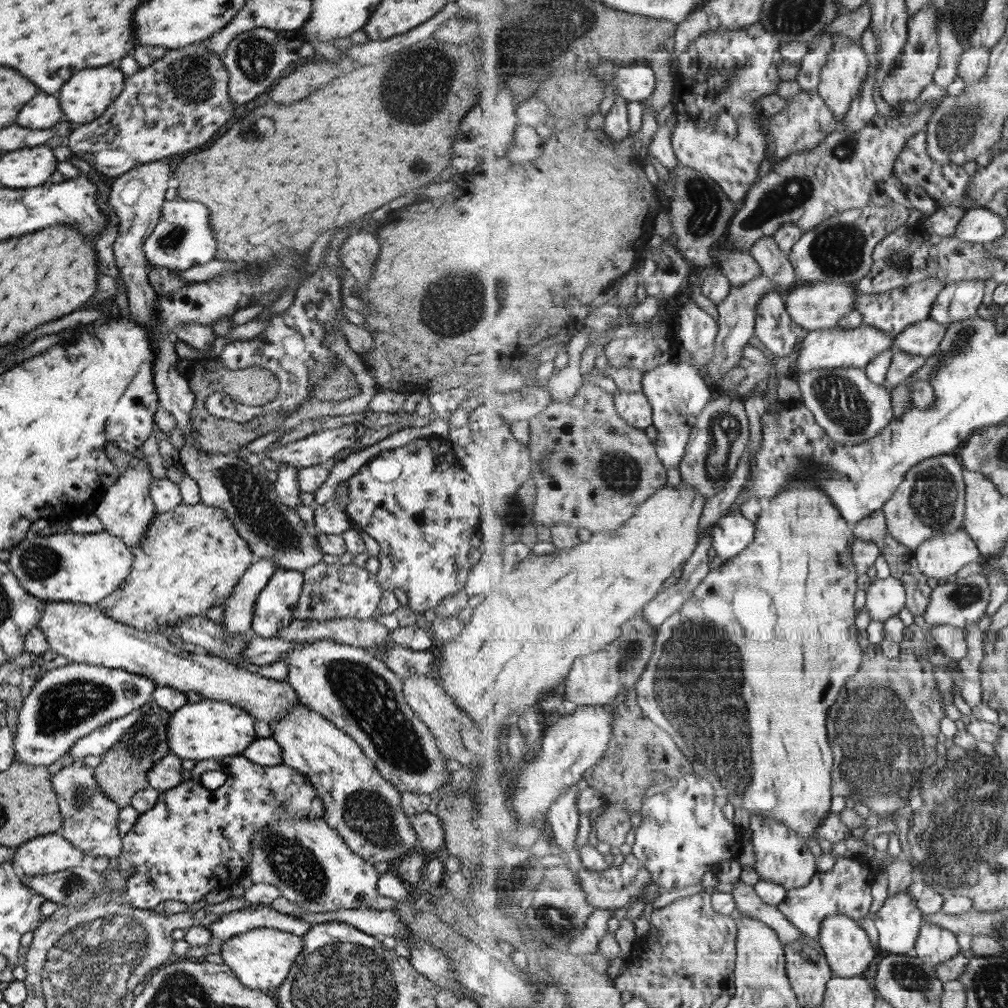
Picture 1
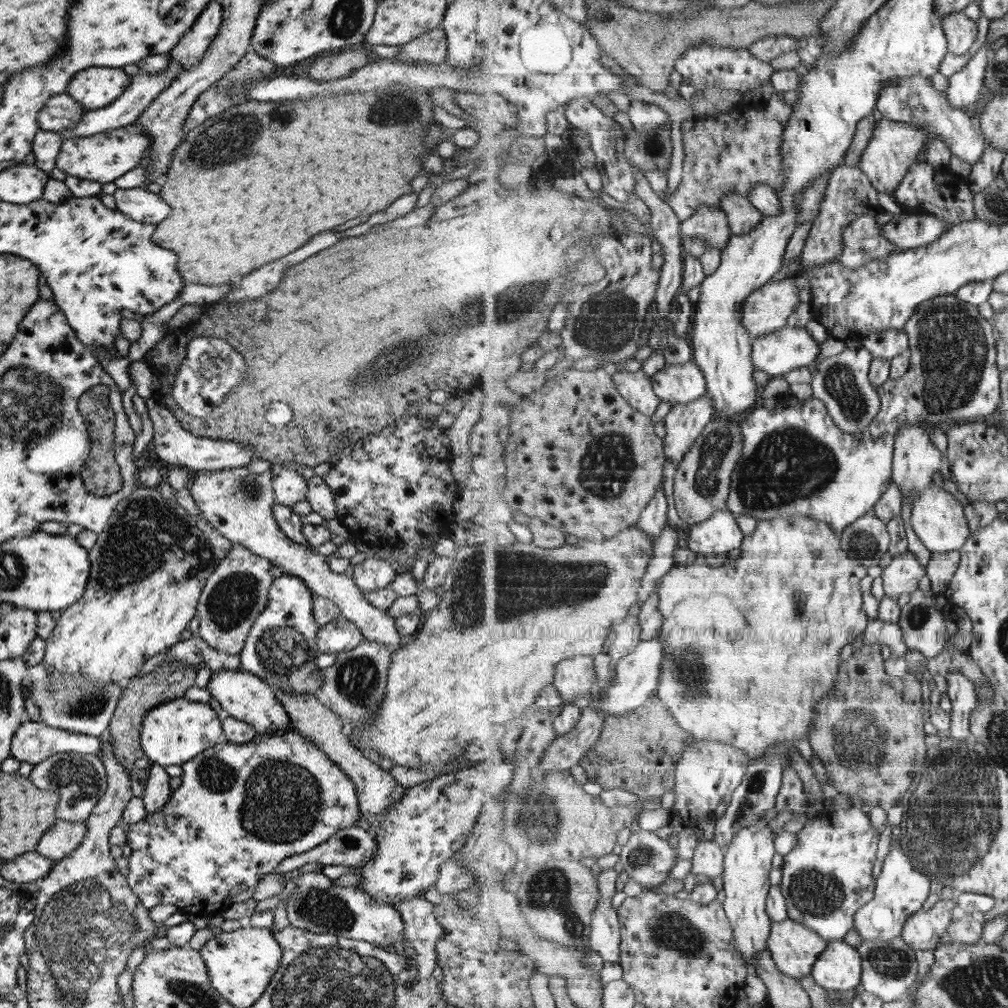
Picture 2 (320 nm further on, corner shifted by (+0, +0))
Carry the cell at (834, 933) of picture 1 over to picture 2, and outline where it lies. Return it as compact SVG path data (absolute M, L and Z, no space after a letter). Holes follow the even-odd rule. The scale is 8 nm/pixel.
M845 940L829 942L813 968L812 977L827 990L849 992L862 985L861 953Z

